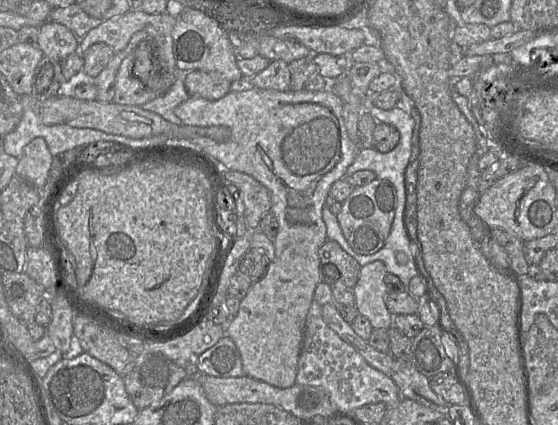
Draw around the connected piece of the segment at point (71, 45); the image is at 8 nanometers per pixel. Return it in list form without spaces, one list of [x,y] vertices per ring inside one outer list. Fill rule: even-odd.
[[[48,20],[39,27],[38,47],[44,56],[61,61],[78,50],[78,37],[66,26]]]

